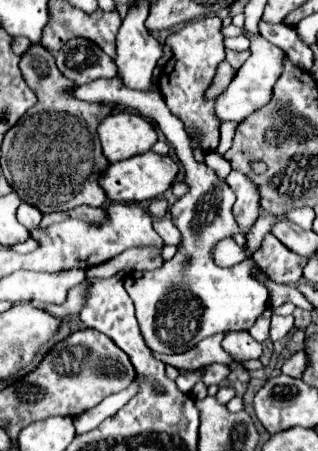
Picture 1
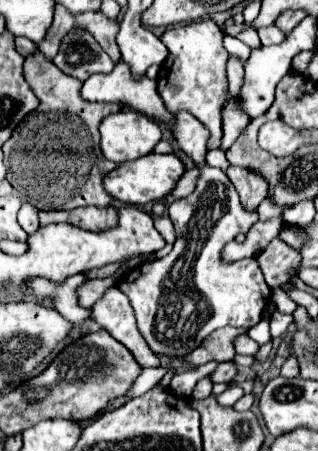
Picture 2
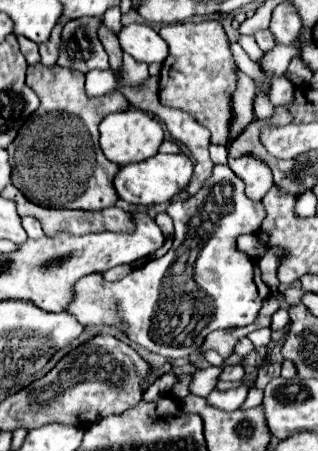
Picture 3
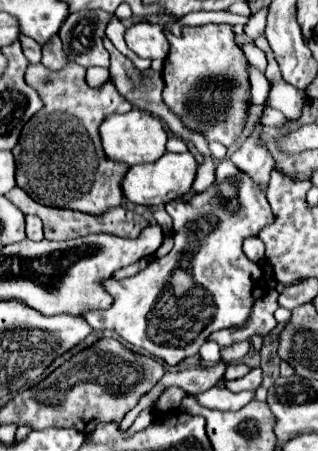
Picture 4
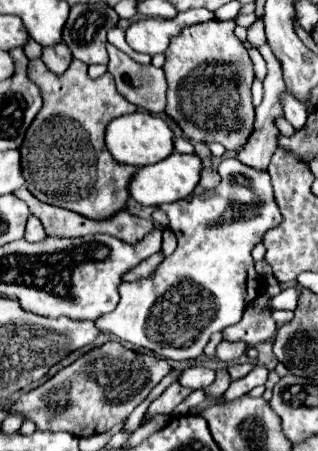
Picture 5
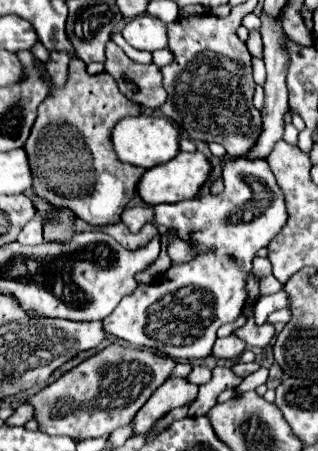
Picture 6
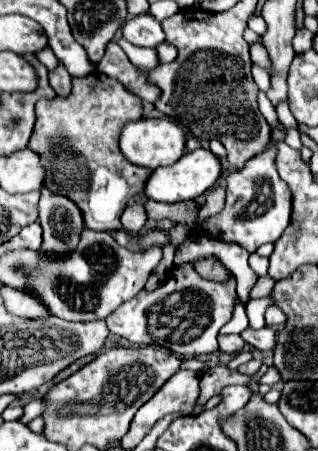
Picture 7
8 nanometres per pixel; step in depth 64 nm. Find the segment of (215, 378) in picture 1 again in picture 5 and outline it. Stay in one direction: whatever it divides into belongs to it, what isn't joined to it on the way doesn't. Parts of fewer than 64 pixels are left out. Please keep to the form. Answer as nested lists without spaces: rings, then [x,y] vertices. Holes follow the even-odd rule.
[[[242,362],[242,364],[230,364],[230,366],[228,366],[228,372],[230,372],[230,376],[232,376],[234,380],[238,380],[238,378],[244,378],[252,368],[254,368],[254,366],[252,366],[250,362]]]

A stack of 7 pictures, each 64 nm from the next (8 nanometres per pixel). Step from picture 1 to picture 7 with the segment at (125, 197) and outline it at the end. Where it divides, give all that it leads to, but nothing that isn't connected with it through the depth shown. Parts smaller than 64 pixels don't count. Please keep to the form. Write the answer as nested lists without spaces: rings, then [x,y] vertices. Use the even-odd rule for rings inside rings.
[[[194,150],[188,152],[186,156],[182,156],[176,164],[172,166],[164,166],[164,168],[156,168],[152,172],[152,176],[146,182],[146,196],[158,202],[184,202],[184,200],[196,200],[198,196],[202,196],[204,192],[208,192],[218,178],[222,176],[222,164],[218,160],[218,156],[214,156],[210,150]]]

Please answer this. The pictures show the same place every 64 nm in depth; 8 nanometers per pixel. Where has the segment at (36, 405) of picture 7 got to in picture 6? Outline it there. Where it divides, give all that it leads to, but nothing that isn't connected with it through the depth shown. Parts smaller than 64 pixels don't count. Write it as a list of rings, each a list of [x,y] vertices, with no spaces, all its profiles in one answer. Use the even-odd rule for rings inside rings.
[[[22,404],[22,406],[18,406],[16,408],[16,412],[14,412],[14,416],[10,416],[8,420],[6,420],[6,424],[14,424],[14,426],[24,426],[28,420],[32,420],[34,418],[34,408],[30,406],[30,404]]]

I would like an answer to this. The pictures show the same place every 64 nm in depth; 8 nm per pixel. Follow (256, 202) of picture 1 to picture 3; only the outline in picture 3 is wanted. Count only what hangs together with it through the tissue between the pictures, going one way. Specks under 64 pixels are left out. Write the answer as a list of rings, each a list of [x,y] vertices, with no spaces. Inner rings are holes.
[[[256,156],[228,158],[228,166],[244,180],[246,194],[252,200],[262,200],[264,194],[270,190],[272,172],[260,158],[256,158]]]

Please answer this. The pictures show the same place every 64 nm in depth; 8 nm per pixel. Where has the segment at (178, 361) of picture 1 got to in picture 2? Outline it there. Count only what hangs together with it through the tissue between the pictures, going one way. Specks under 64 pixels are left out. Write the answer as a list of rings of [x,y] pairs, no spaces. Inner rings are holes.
[[[220,328],[214,334],[210,334],[194,352],[186,356],[188,362],[194,366],[206,364],[210,360],[218,362],[230,362],[234,358],[234,340],[236,336],[248,332],[246,328]]]

